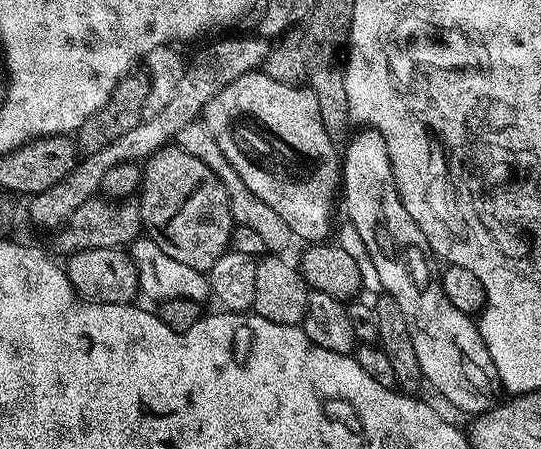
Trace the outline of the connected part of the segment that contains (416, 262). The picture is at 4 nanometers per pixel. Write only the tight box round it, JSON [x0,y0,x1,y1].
[341,128,497,416]

